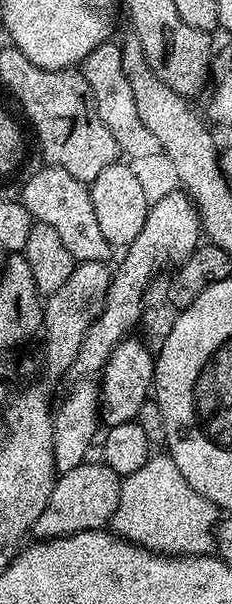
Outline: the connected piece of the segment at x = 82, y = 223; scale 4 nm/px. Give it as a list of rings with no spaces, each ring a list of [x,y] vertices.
[[[43,165],[36,175],[28,177],[27,184],[23,187],[21,202],[35,221],[50,225],[61,236],[65,249],[69,249],[76,263],[102,263],[110,260],[113,248],[109,241],[105,241],[101,228],[97,225],[97,213],[93,213],[90,186],[77,181],[73,173],[65,173],[65,169],[60,167]]]

